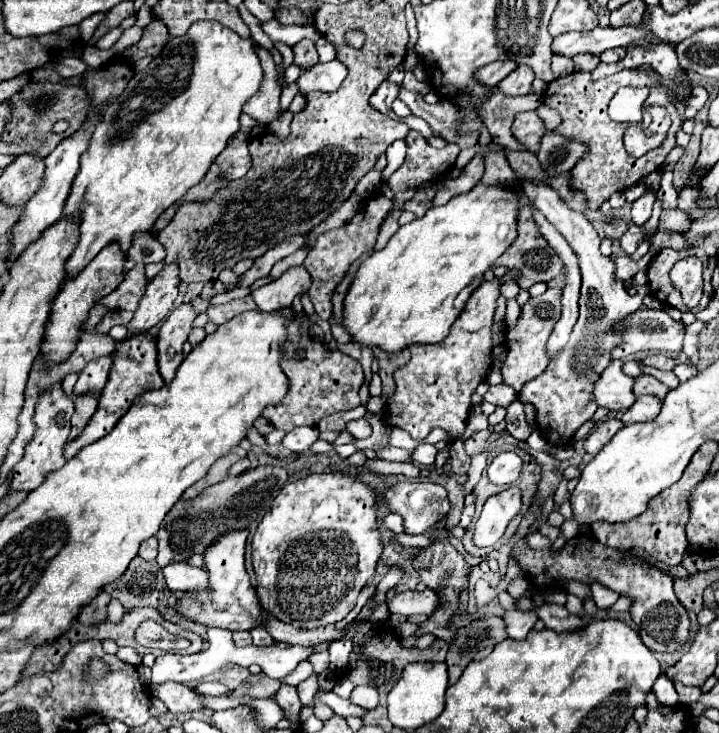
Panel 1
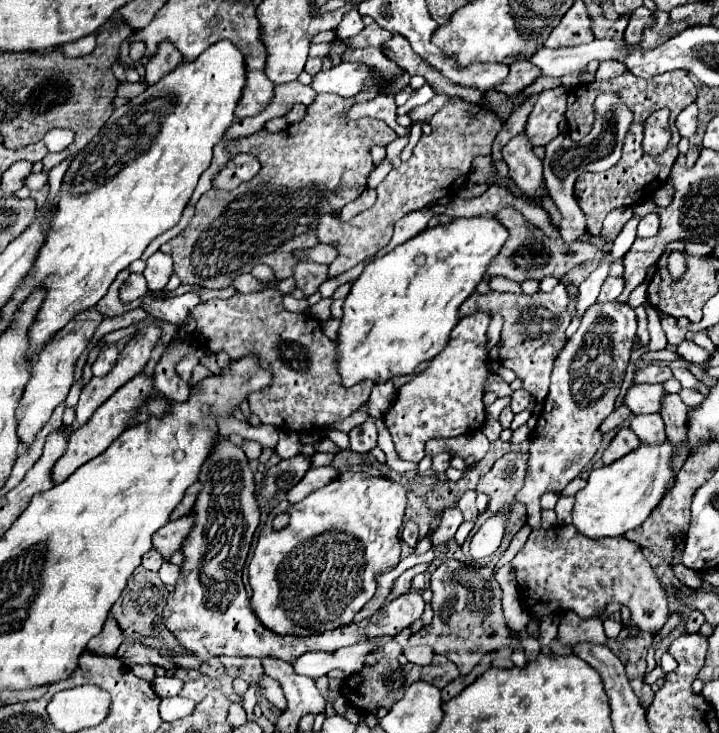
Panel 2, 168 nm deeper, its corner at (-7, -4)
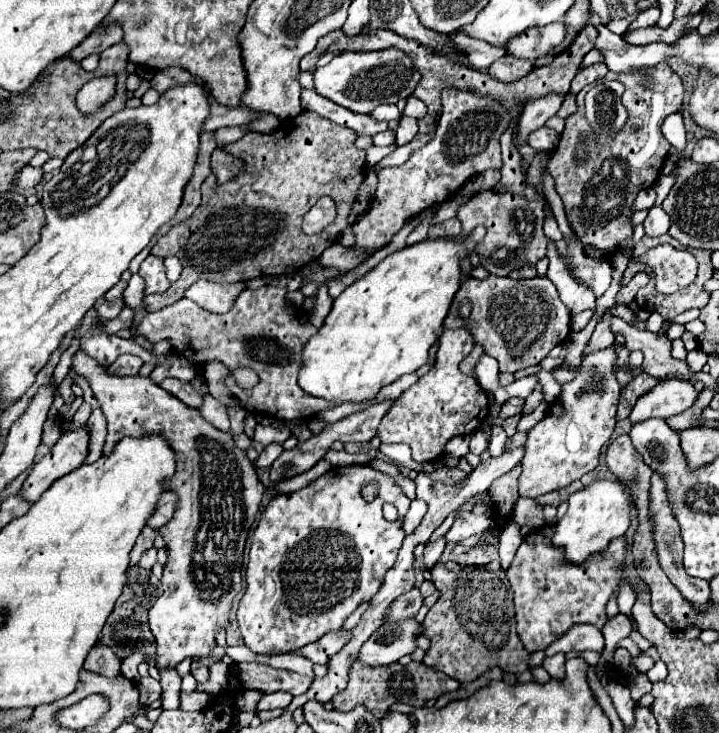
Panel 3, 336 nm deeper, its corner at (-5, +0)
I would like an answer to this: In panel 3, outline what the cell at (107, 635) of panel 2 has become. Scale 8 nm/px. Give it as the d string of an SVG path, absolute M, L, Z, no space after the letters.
M97 642L91 648L91 652L89 652L83 668L113 678L113 676L119 676L119 666L121 666L121 662L117 660L115 652L111 648L107 648L107 646L103 646L103 644Z

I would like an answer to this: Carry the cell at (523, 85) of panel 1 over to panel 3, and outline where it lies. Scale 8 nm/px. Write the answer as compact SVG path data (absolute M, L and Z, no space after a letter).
M505 56L505 58L497 60L495 64L491 64L491 68L487 72L495 80L515 82L515 80L523 78L525 74L529 74L531 70L533 70L533 62L531 60L521 60L521 58L515 58L515 56Z

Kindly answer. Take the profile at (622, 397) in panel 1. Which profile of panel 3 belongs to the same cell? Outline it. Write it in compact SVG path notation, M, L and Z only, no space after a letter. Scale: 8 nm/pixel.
M661 380L645 396L639 396L629 418L635 424L637 420L647 420L647 418L653 418L653 416L669 418L673 414L681 414L683 410L693 406L697 394L699 392L693 388L691 382Z

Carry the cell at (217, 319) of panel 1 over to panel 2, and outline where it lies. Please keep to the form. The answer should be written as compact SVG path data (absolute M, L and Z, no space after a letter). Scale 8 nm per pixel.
M265 288L251 294L235 294L229 300L207 300L189 310L197 322L193 338L199 346L227 352L231 360L255 356L271 372L271 384L261 392L251 392L247 402L263 424L293 432L321 430L335 420L343 420L359 410L373 384L363 382L353 388L339 384L335 368L335 342L321 332L321 322L311 314L293 314L283 306L283 292Z

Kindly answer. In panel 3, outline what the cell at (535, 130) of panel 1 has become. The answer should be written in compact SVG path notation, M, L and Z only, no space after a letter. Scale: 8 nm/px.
M543 126L541 130L529 134L529 146L535 148L537 152L539 150L547 150L547 152L555 150L557 148L557 140L559 140L559 134L555 130L547 128L547 126Z

